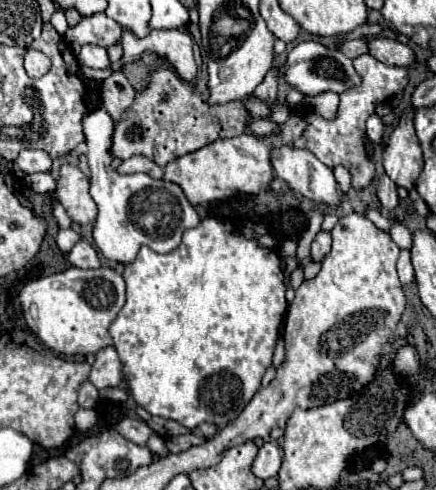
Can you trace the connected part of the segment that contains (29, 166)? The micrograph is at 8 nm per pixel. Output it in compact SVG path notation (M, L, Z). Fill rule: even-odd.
M22 150L16 158L16 164L26 172L48 172L52 166L52 158L44 150Z

